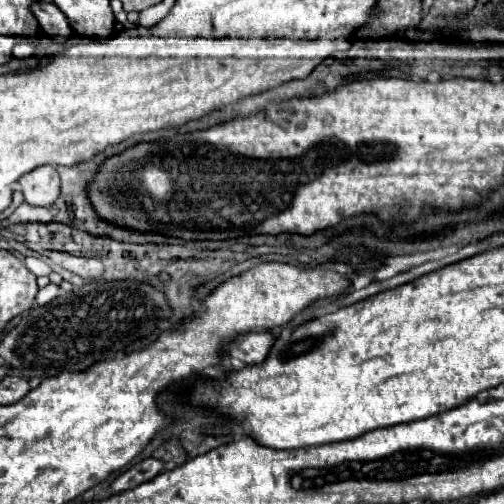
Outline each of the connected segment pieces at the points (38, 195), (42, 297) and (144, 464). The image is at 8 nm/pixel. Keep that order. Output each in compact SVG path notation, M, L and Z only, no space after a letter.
M43 165L31 171L29 175L23 175L19 179L19 185L23 189L25 201L39 207L53 205L57 201L57 195L61 193L59 173L53 165Z
M49 283L47 287L43 287L39 293L37 293L37 305L45 305L45 303L51 303L57 295L61 293L61 287L59 285L53 285Z
M143 459L139 463L135 463L133 467L129 467L125 473L121 473L113 483L111 483L111 489L115 493L121 493L125 489L131 489L131 487L137 487L139 483L145 483L147 479L153 479L157 473L161 473L165 469L165 463L159 461L159 459Z

